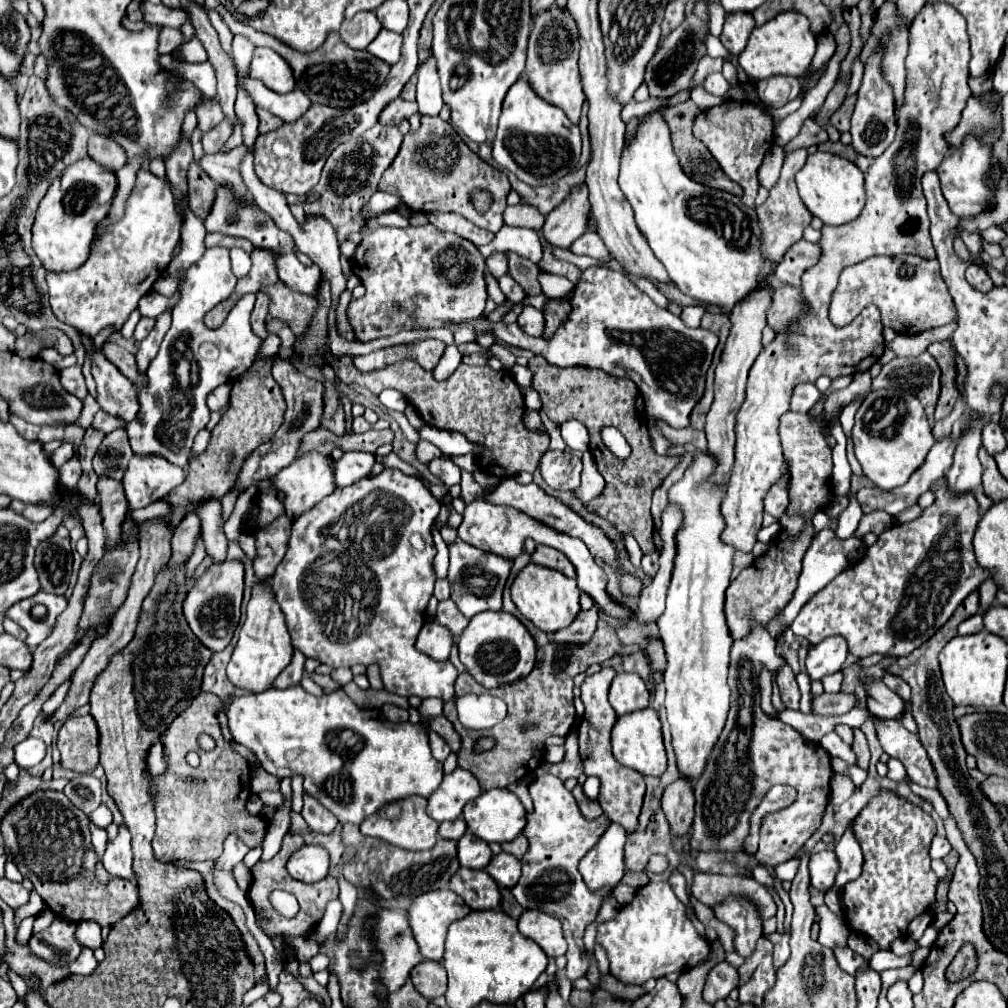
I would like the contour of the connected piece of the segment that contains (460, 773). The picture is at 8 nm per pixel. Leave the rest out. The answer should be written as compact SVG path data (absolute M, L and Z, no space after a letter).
M456 768L446 774L442 784L430 794L426 814L438 824L446 820L456 820L462 814L464 804L482 794L476 776L464 768Z

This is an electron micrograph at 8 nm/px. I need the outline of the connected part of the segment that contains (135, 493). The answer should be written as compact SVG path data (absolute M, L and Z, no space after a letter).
M134 456L122 480L128 508L136 510L162 500L170 490L180 486L184 478L186 472L182 468L160 456Z

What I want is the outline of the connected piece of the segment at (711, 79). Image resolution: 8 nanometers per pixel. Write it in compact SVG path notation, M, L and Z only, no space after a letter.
M720 72L708 74L702 86L704 86L710 94L714 94L714 96L724 96L724 94L728 92L728 88L730 88L730 84L726 82L726 78L724 78Z

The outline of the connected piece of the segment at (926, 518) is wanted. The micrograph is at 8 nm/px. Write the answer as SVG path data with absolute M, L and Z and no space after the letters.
M946 478L936 480L930 486L930 492L936 494L930 508L924 508L912 522L894 524L884 530L878 536L878 542L866 546L866 552L858 562L848 566L848 570L842 570L828 586L824 586L824 590L816 592L808 604L802 606L790 626L794 634L806 638L814 646L828 636L842 636L854 656L870 656L874 652L886 656L896 656L894 652L898 652L900 656L908 656L946 624L958 604L990 578L990 572L976 562L972 550L972 536L980 520L980 508L974 494L948 494Z

